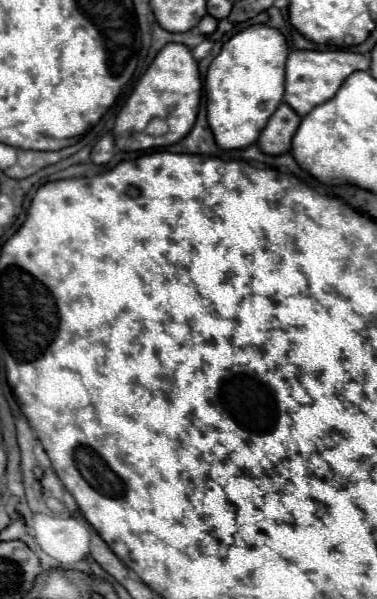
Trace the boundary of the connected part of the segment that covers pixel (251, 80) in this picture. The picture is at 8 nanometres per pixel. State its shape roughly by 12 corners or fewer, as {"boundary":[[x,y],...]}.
{"boundary":[[277,28],[229,38],[205,76],[221,148],[257,142],[283,100]]}

